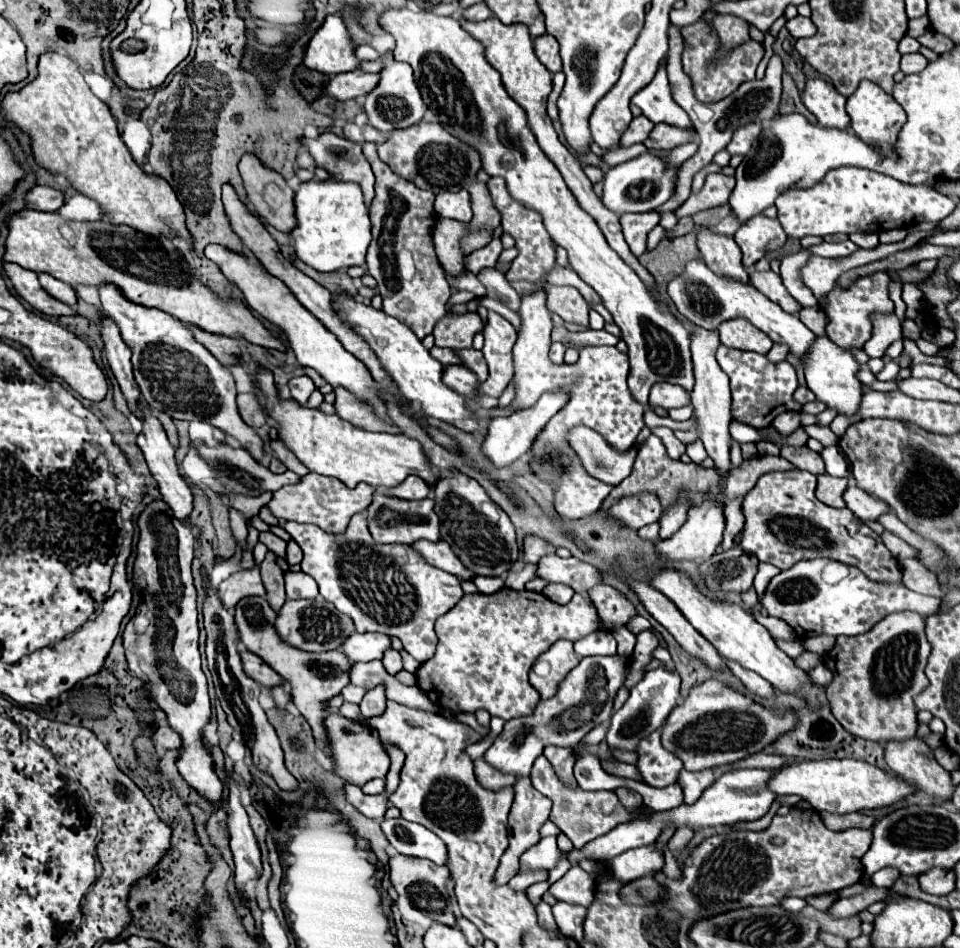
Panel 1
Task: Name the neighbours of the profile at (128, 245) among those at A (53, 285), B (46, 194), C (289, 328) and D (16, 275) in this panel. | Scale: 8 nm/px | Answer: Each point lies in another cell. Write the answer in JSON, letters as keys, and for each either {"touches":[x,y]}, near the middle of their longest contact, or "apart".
{"A":{"touches":[57,278]},"B":{"touches":[42,210]},"C":{"touches":[247,305]},"D":{"touches":[22,266]}}

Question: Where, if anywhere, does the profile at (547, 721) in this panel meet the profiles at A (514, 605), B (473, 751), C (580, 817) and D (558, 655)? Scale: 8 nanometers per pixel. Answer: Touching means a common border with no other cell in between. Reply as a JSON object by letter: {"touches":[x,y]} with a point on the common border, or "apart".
{"A":{"touches":[524,714]},"B":{"touches":[489,747]},"C":{"touches":[533,764]},"D":{"touches":[560,681]}}

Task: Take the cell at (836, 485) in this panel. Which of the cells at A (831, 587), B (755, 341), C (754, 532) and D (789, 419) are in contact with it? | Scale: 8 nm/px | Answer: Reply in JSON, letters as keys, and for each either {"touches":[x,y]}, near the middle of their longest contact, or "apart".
{"A":"apart","B":"apart","C":{"touches":[823,501]},"D":"apart"}

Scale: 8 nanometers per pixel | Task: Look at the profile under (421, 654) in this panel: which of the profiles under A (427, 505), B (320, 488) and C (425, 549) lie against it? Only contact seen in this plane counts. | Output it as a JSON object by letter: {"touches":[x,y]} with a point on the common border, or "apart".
{"A":{"touches":[380,542]},"B":{"touches":[322,528]},"C":{"touches":[434,566]}}

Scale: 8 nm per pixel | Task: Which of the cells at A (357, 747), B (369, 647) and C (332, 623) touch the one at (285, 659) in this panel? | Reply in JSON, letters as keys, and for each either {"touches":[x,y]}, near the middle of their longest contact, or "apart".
{"A":{"touches":[328,736]},"B":{"touches":[347,656]},"C":{"touches":[296,646]}}

